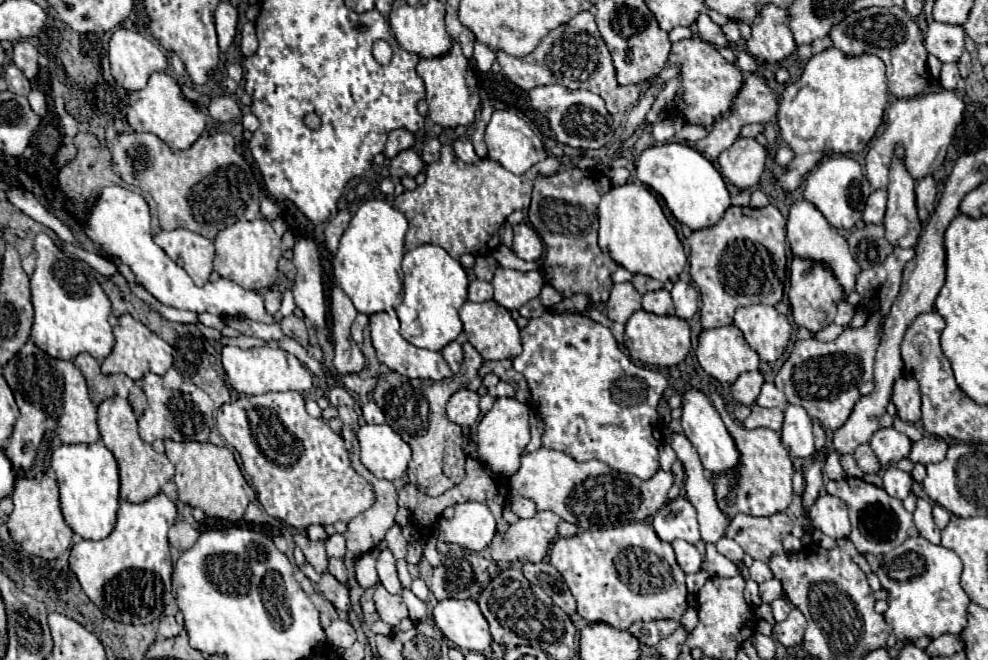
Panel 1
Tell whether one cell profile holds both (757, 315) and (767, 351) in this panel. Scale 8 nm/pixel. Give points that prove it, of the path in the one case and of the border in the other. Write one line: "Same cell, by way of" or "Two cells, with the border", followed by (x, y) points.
Same cell, by way of (767, 331)

